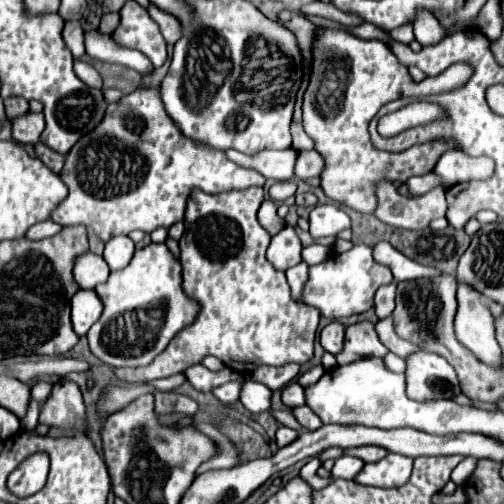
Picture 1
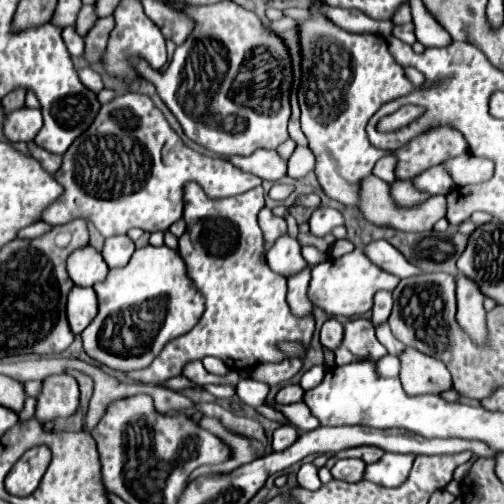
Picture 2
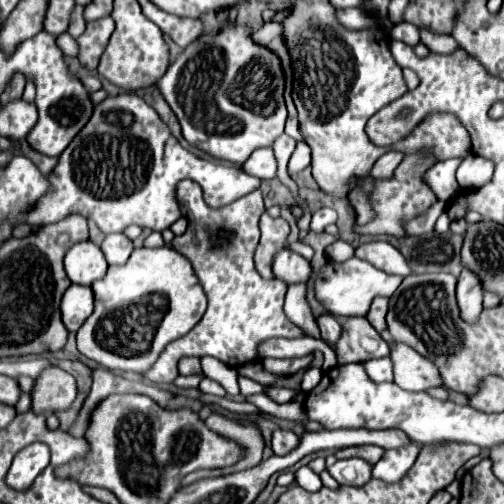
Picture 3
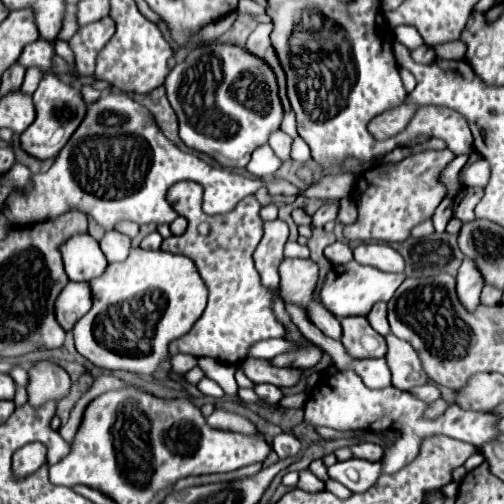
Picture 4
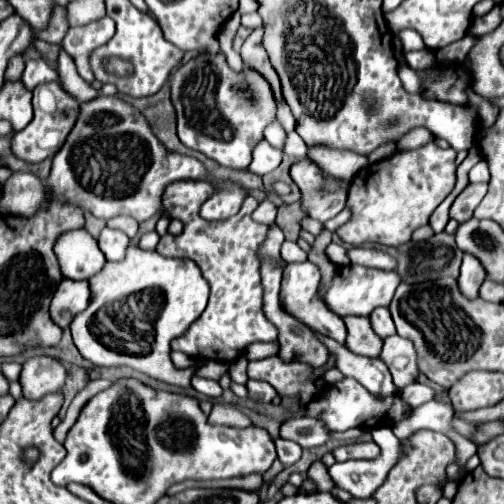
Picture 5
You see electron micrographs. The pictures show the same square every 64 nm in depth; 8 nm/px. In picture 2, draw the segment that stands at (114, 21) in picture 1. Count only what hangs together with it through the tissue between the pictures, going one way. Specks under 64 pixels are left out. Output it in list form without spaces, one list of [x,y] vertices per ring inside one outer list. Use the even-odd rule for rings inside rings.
[[[106,16],[106,18],[100,18],[96,22],[96,26],[86,34],[86,38],[84,38],[86,52],[84,52],[84,56],[90,62],[100,60],[100,52],[106,48],[106,42],[108,42],[108,36],[110,36],[112,28],[114,28],[114,16]]]

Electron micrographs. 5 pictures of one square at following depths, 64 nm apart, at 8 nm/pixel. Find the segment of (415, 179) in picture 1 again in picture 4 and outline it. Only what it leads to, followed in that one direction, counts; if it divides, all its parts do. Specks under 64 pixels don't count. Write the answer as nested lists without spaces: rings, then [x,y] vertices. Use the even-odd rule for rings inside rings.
[[[456,156],[446,168],[444,172],[440,174],[444,186],[446,186],[446,198],[456,198],[460,194],[460,184],[458,184],[458,174],[460,174],[460,168],[466,164],[466,156]]]

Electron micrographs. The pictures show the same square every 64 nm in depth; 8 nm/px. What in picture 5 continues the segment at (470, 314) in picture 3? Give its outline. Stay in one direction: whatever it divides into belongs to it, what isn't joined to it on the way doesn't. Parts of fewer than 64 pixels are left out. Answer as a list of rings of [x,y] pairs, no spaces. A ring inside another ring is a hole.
[[[464,254],[460,276],[458,276],[458,288],[468,298],[474,300],[478,296],[478,290],[484,282],[484,268],[480,268],[480,262],[472,254]]]

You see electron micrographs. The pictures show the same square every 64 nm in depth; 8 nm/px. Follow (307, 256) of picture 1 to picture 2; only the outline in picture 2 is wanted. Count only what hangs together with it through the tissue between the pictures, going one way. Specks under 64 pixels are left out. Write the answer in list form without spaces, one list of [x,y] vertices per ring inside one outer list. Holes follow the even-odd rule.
[[[302,246],[302,256],[308,262],[308,266],[316,266],[328,258],[328,254],[320,252],[316,246]]]

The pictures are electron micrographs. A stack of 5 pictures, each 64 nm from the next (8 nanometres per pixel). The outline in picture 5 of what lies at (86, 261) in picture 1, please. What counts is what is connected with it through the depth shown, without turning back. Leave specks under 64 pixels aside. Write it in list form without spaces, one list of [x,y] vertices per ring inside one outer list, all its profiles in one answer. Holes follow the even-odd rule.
[[[86,230],[64,232],[64,236],[56,240],[54,252],[58,256],[64,278],[70,280],[88,280],[106,264],[96,238],[92,238]]]

